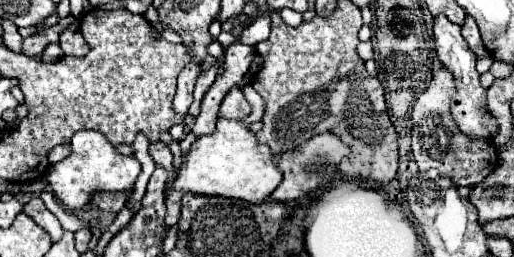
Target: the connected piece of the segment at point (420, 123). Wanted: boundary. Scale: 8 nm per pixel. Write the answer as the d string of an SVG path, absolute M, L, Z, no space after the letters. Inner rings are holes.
M440 69L412 109L412 153L420 173L436 169L438 175L450 177L454 185L468 187L480 183L486 175L492 173L498 153L492 147L492 143L468 143L468 139L460 135L460 129L456 127L456 121L450 111L452 97L454 79L446 69ZM458 141L462 141L462 145L458 145Z

